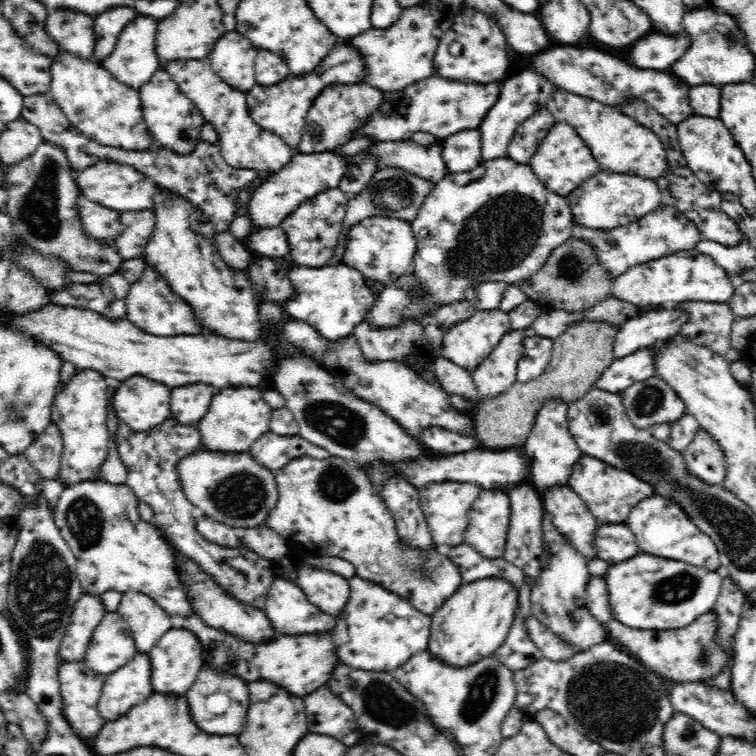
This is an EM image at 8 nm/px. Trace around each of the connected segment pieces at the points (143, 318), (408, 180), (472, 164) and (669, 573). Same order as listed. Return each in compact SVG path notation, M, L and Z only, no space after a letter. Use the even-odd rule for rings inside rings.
M147 265L141 278L131 284L129 291L124 295L127 320L136 325L138 330L154 336L178 336L178 334L204 333L200 327L194 310L180 295L176 295L158 271Z
M395 166L378 167L377 172L371 177L368 185L356 195L349 195L346 206L345 218L342 223L337 248L335 249L334 263L342 263L343 256L348 248L349 230L355 225L369 217L395 215L397 219L412 223L420 212L428 194L432 192L435 184L416 177Z
M466 129L440 141L449 173L469 172L480 165L480 140L478 129Z
M642 550L622 564L611 563L604 579L608 584L608 605L612 618L630 628L642 630L674 630L692 624L700 615L705 615L714 608L722 586L722 575L718 571L692 566L679 560L650 556Z

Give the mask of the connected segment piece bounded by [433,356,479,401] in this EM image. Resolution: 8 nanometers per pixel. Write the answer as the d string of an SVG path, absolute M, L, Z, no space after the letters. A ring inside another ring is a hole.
M440 356L434 360L433 369L437 380L440 381L441 386L443 386L446 392L457 392L467 398L472 398L474 401L478 400L479 392L474 379L464 368Z

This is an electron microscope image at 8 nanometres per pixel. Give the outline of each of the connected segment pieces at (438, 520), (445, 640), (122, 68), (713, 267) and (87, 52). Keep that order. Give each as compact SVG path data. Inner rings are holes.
M450 481L432 483L419 488L420 504L436 544L456 546L464 543L470 507L482 491L483 488L478 484Z
M490 577L463 585L431 616L427 651L451 668L470 668L494 655L506 640L519 608L518 591L510 582Z
M139 14L136 20L128 23L128 26L120 33L118 44L114 47L108 59L101 62L101 65L116 77L122 84L138 89L152 75L161 68L155 51L155 38L157 34L157 19L151 16Z
M694 249L629 268L624 274L615 277L611 291L617 299L638 308L648 308L686 301L728 303L735 289L730 275L711 256Z
M49 10L46 30L60 48L84 60L92 60L94 52L94 16L86 13Z

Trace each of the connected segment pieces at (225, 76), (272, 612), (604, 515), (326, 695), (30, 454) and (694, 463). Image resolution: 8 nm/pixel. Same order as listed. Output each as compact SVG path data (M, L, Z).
M226 31L214 44L206 62L224 82L247 93L257 85L255 58L258 49L239 32Z
M273 580L268 594L263 611L280 634L316 634L330 632L336 626L334 616L314 608L304 592L288 580Z
M583 455L572 467L568 482L588 505L599 523L624 523L634 505L654 495L654 488L637 476L616 468L606 461Z
M326 686L302 699L309 732L340 739L348 746L360 742L360 729L355 724L353 711Z
M50 422L23 454L44 479L56 479L60 472L62 452L61 430L55 422Z
M700 428L681 454L693 476L709 484L720 485L724 482L727 473L726 456L713 436L703 428Z

